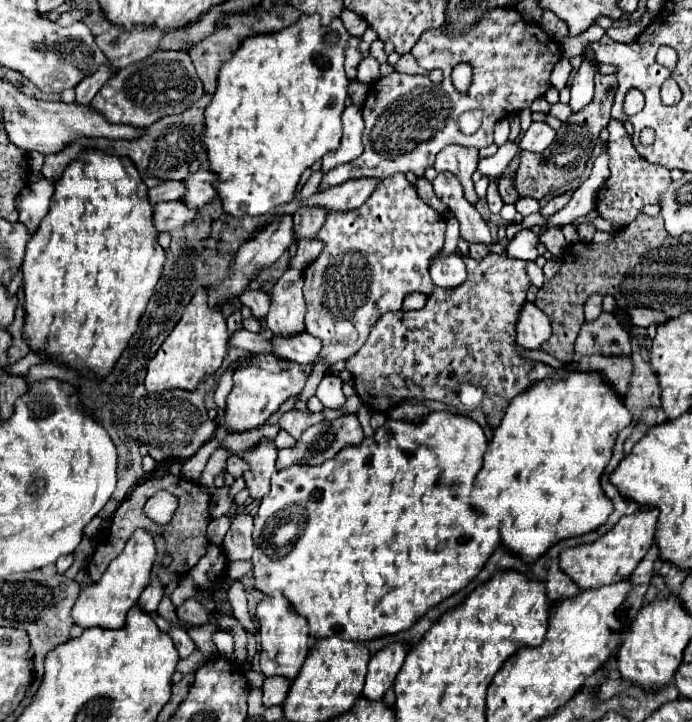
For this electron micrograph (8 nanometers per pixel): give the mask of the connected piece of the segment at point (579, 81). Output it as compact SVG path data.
M584 58L582 66L578 68L578 72L572 80L572 86L570 86L572 112L582 110L592 100L592 96L594 96L594 70L596 70L594 58Z

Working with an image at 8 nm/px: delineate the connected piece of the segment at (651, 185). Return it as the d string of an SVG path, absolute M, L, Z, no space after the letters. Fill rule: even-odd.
M612 120L608 124L608 132L610 132L610 140L606 144L606 152L608 152L608 158L610 158L608 160L610 162L610 176L606 178L604 186L598 192L596 208L614 226L626 228L630 222L634 222L642 214L642 208L646 204L660 204L662 194L672 184L672 176L670 176L668 168L662 168L658 164L650 164L650 162L646 162L644 158L638 156L638 152L634 150L632 140L630 140L628 132L624 130L622 122ZM606 212L608 212L608 216L606 216Z

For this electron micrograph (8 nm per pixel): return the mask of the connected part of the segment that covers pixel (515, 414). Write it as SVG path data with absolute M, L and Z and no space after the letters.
M560 368L560 376L548 376L520 392L510 406L484 454L484 466L472 484L472 504L484 514L486 526L498 526L502 544L532 562L552 544L590 532L612 514L612 500L604 494L600 476L612 456L618 432L632 422L624 398L606 382L604 374Z

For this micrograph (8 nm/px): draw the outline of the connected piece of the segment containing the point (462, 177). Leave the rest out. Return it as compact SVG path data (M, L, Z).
M450 144L450 146L446 146L446 148L442 148L438 152L434 166L436 166L438 172L450 170L452 174L456 174L458 180L462 182L462 186L464 186L466 200L476 206L478 196L474 192L474 182L470 180L472 172L476 170L476 164L478 164L478 150L476 148L466 148L466 146Z

